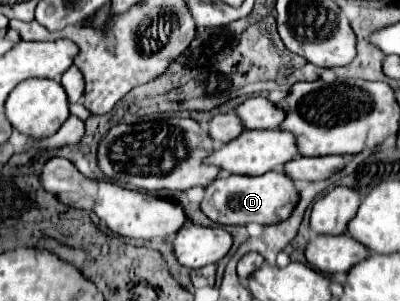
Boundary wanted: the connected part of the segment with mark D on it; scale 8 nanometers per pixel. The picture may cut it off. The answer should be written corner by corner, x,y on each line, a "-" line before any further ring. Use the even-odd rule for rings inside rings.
270,171
258,177
252,175
222,175
212,185
206,187
206,197
202,201
202,211
218,225
274,225
286,221
290,211
298,203
298,189
284,171

